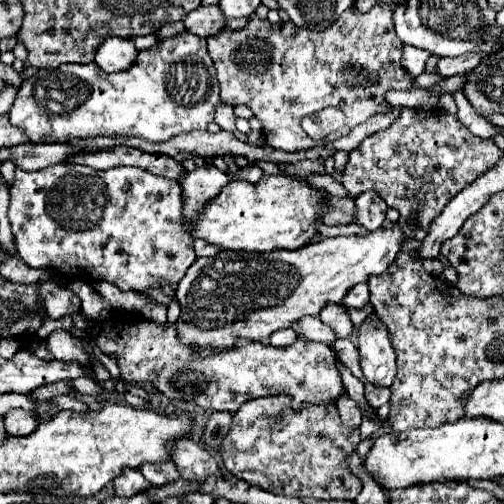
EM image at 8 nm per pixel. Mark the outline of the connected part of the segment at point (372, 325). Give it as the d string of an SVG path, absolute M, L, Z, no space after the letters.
M375 314L359 326L359 354L365 378L375 386L391 386L395 378L395 352L387 326Z

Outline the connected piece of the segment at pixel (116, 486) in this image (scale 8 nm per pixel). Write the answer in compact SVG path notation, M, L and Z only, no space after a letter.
M123 470L123 474L119 478L113 480L113 494L121 496L121 498L129 498L135 494L141 494L143 490L147 490L147 486L151 486L143 474L139 470Z

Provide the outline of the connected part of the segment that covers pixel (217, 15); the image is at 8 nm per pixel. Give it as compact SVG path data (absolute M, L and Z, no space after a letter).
M199 6L183 20L185 28L199 38L211 38L227 28L227 18L219 6Z

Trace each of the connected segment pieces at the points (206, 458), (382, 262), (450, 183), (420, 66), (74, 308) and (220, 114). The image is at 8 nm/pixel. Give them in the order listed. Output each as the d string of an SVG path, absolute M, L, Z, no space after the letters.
M181 438L177 442L173 442L171 448L173 454L173 462L177 466L177 470L181 472L181 476L185 480L195 480L195 482L205 482L209 476L223 476L219 472L219 466L215 462L215 458L197 442L193 442L191 438Z
M399 224L393 228L381 228L369 232L365 236L335 236L321 238L319 242L307 244L299 250L275 250L267 254L249 254L249 252L219 252L213 258L197 258L187 274L181 278L177 286L177 300L181 304L179 320L175 322L175 330L185 346L197 348L199 356L215 354L219 350L235 348L237 338L247 338L251 342L269 344L273 332L291 328L293 322L301 320L309 314L319 314L319 310L331 302L341 304L343 294L351 290L359 282L367 282L369 276L383 274L389 264L401 252L405 242L405 234Z
M405 108L389 130L371 134L349 152L349 162L345 164L341 184L353 196L367 190L381 194L389 208L397 208L401 212L399 224L411 236L411 214L417 214L419 224L427 230L445 204L491 166L495 166L501 156L503 150L499 150L491 138L483 140L473 136L457 120L457 116L433 110L431 122L429 114Z
M403 46L403 58L401 58L401 66L407 70L407 74L411 74L413 78L425 72L425 62L431 54L427 50L419 50L415 46Z
M39 282L39 292L43 296L47 314L55 320L81 310L81 300L69 288L63 288L55 282Z
M219 104L217 112L215 112L215 122L221 126L221 130L233 132L235 130L235 114L233 114L233 106L227 104Z

